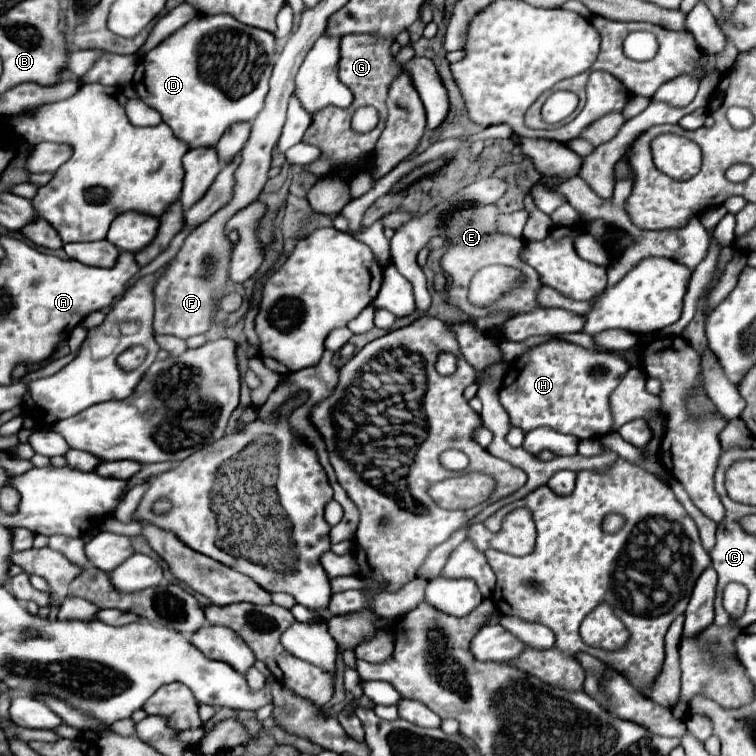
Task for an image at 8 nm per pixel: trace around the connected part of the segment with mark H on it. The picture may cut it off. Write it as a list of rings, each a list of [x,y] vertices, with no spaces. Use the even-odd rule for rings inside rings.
[[[553,338],[529,348],[525,354],[521,354],[519,358],[507,364],[507,372],[503,376],[503,384],[499,390],[499,400],[511,418],[511,426],[521,428],[525,434],[535,428],[547,426],[561,434],[571,434],[571,436],[579,434],[577,436],[579,440],[597,438],[607,434],[613,424],[613,418],[609,412],[609,394],[619,384],[619,380],[625,376],[627,370],[629,370],[629,364],[619,356],[589,352],[579,344],[567,342],[563,338]]]

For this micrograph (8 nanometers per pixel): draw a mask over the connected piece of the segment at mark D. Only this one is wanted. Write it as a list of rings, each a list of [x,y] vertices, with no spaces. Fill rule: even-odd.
[[[197,14],[139,60],[133,76],[133,88],[147,106],[155,108],[163,116],[163,122],[175,132],[175,136],[185,140],[191,148],[215,146],[231,124],[241,120],[251,122],[263,110],[273,64],[275,36],[271,32],[251,28],[235,20],[231,14]]]

